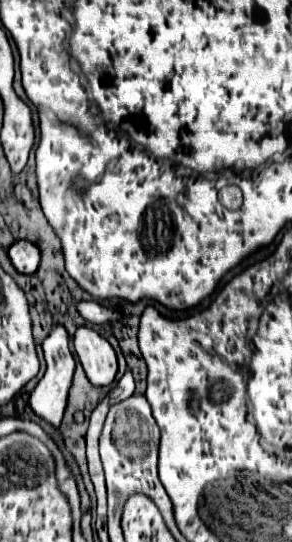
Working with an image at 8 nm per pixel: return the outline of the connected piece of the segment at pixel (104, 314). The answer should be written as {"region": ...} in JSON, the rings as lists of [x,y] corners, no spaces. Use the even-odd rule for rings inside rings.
{"region":[[[81,300],[77,304],[77,312],[91,324],[107,324],[107,320],[111,320],[111,316],[115,316],[117,310],[105,308],[95,300]]]}

